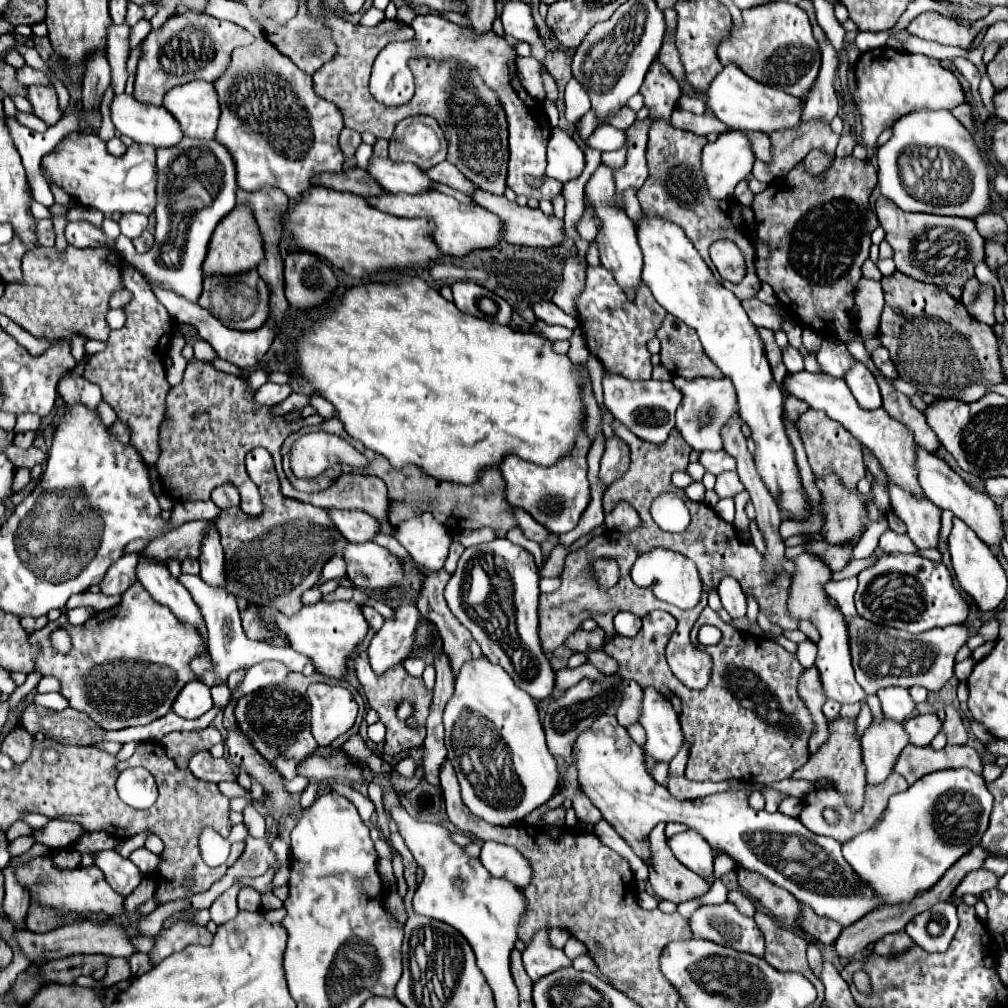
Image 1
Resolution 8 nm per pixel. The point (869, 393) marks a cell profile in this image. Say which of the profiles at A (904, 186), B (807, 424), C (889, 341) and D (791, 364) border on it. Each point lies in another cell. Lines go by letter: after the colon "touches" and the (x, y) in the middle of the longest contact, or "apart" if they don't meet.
A: apart
B: apart
C: apart
D: apart

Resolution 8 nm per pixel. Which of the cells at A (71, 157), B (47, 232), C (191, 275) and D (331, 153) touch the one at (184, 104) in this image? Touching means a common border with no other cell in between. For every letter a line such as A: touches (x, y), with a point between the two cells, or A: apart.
A: apart
B: apart
C: touches (198, 138)
D: touches (219, 109)

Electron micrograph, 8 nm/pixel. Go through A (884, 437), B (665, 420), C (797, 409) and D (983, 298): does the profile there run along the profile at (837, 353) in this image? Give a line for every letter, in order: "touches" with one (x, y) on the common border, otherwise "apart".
A: touches (832, 375)
B: apart
C: apart
D: apart

